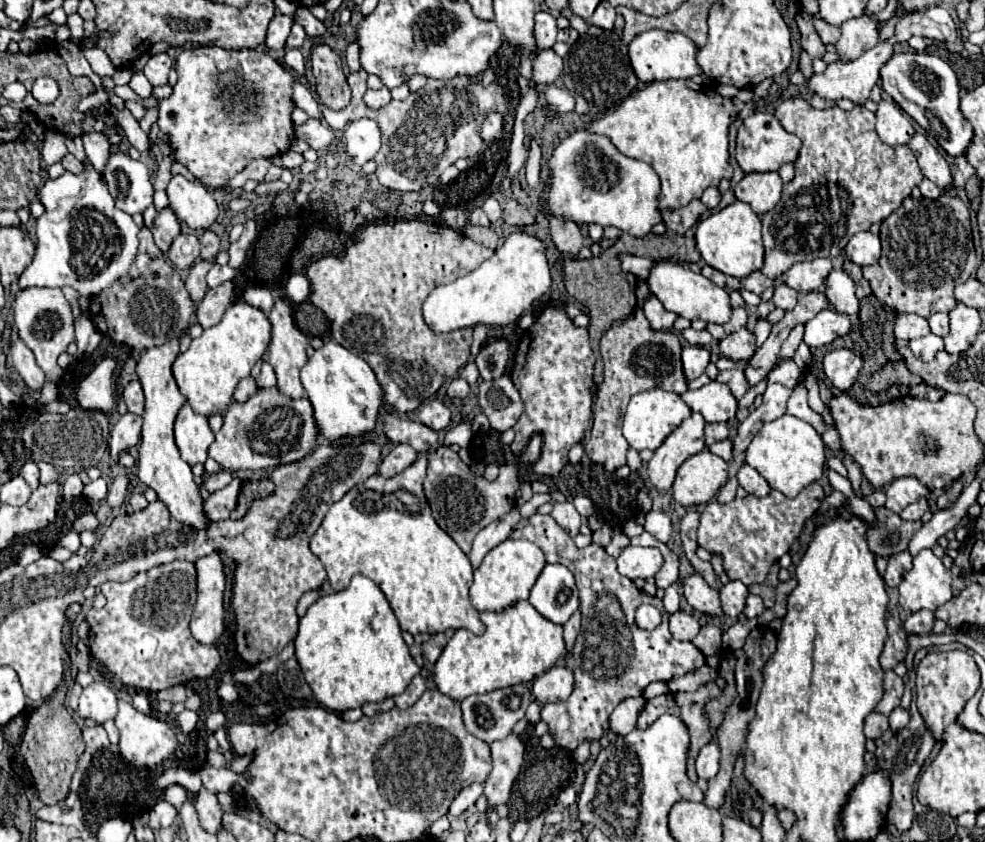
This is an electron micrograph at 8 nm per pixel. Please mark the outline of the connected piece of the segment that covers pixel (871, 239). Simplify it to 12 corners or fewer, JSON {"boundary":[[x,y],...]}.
{"boundary":[[870,231],[848,241],[846,257],[860,267],[880,257],[880,237]]}

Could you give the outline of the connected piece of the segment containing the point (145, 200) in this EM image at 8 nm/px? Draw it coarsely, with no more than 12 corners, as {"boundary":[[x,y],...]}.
{"boundary":[[110,153],[104,181],[128,215],[152,205],[154,187],[142,161]]}

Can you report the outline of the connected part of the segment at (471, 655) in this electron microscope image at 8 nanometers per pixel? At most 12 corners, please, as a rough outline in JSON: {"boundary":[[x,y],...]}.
{"boundary":[[528,601],[458,629],[434,665],[462,701],[528,683],[566,653]]}

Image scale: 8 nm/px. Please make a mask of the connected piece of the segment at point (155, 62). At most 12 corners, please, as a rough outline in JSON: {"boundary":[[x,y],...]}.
{"boundary":[[168,53],[152,55],[144,75],[152,85],[166,85],[172,59]]}

